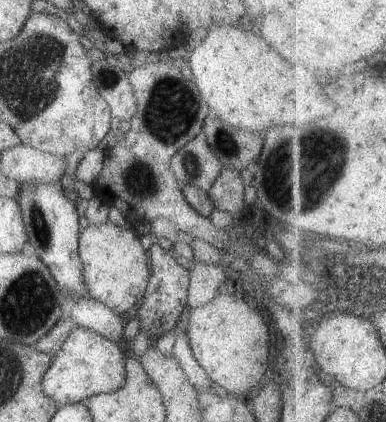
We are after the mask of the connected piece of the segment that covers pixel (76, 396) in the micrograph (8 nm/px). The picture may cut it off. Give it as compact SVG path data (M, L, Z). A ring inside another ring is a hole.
M83 327L74 328L63 341L61 348L52 356L52 361L47 367L41 381L41 388L47 397L52 398L58 406L84 402L86 398L97 393L110 393L123 386L125 380L124 360L126 355L117 346L116 342L97 334L94 330Z

